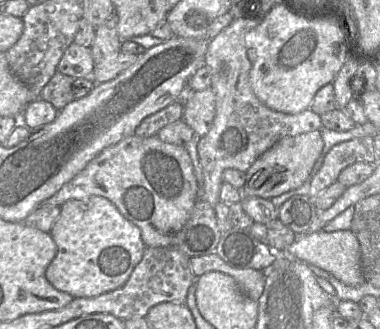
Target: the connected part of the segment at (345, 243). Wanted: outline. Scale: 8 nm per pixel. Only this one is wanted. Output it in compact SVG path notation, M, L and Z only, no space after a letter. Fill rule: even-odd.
M350 230L316 232L298 235L295 241L287 248L289 257L303 261L333 275L348 286L358 286L364 281L361 271L360 245L355 235Z

